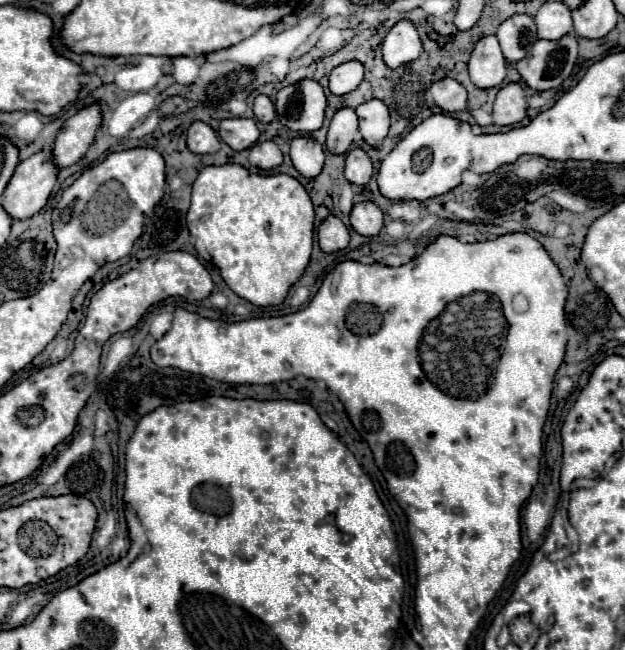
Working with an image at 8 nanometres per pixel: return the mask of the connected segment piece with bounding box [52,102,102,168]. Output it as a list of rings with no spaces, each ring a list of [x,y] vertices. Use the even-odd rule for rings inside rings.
[[[94,102],[78,110],[72,118],[68,118],[64,126],[60,128],[54,148],[52,148],[56,166],[66,168],[78,162],[86,154],[90,144],[94,142],[94,136],[100,126],[102,126],[100,102]]]

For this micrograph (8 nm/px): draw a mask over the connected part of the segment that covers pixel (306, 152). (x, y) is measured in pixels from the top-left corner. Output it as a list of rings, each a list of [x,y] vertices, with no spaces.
[[[306,136],[294,138],[290,142],[290,158],[296,170],[306,178],[318,176],[324,168],[324,148],[314,138]]]

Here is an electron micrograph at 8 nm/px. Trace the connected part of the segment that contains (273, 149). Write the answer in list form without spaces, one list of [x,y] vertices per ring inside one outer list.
[[[258,142],[250,148],[248,160],[262,170],[270,170],[282,164],[282,152],[274,142]]]

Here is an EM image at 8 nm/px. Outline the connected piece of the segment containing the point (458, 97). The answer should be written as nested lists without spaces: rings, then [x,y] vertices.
[[[442,78],[430,86],[430,96],[444,112],[458,112],[466,108],[466,88],[454,78]]]

